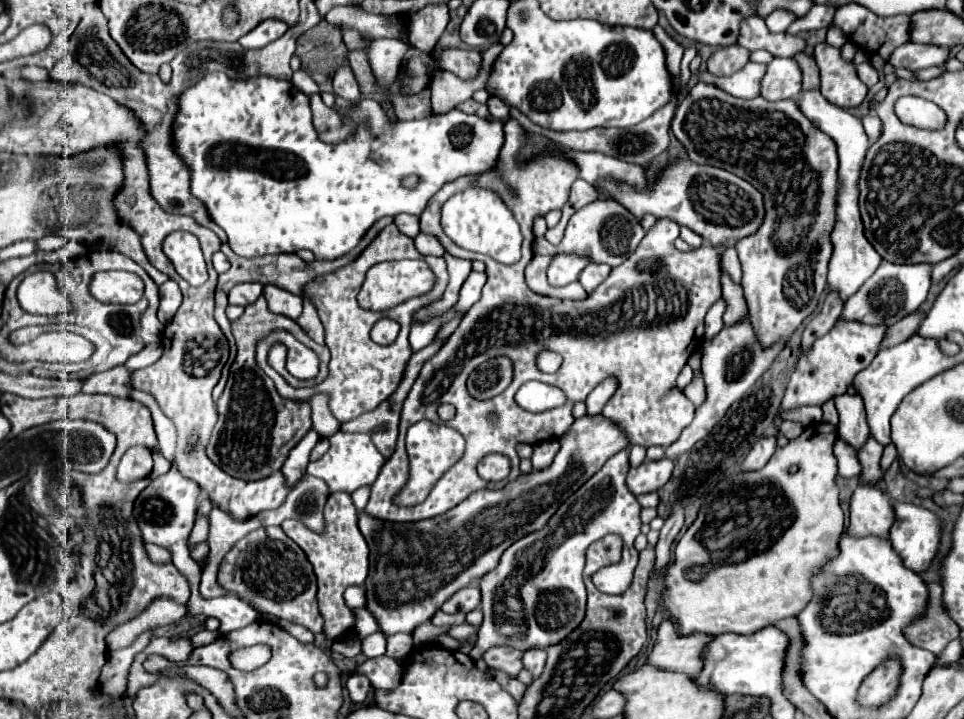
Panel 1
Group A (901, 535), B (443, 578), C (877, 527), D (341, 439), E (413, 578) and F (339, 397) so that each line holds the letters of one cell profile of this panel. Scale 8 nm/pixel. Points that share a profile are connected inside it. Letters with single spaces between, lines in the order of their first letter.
A
B E
C
D
F

